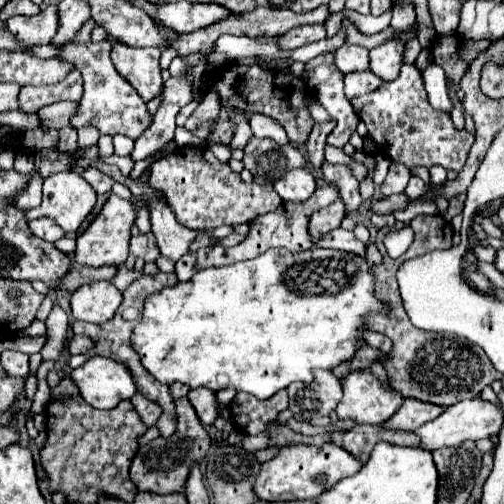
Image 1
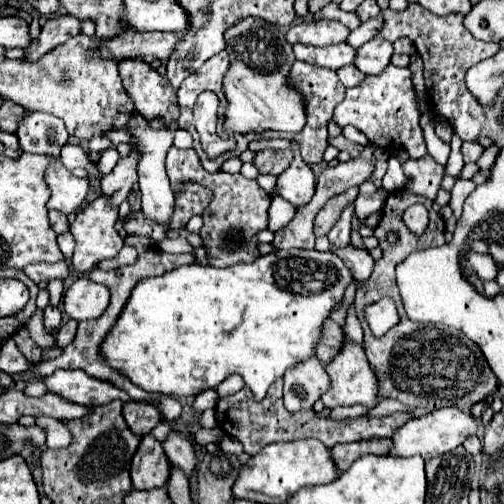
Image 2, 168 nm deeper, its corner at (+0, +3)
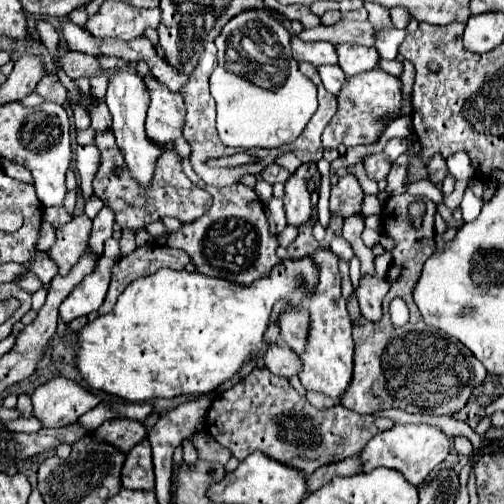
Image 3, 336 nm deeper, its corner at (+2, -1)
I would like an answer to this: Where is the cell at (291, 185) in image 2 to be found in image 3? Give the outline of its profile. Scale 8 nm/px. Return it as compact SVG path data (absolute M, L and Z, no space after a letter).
M302 164L284 184L284 208L290 226L302 224L312 214L312 202L308 192L308 178L312 176L311 164Z

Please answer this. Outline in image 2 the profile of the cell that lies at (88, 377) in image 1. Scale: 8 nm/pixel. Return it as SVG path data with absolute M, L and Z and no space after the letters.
M56 370L52 376L44 378L44 384L48 392L74 404L102 406L110 404L112 400L122 400L122 402L130 400L126 392L120 392L108 382L96 380L82 370Z

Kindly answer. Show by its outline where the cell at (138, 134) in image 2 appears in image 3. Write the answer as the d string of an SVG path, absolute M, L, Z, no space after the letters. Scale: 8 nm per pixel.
M100 56L100 64L106 70L116 68L118 74L108 78L108 92L106 92L106 106L110 108L110 114L114 118L112 124L112 132L116 136L116 144L122 150L122 156L126 160L128 172L134 176L134 180L142 186L150 186L154 180L154 166L160 158L162 152L170 150L170 144L158 144L152 142L144 130L144 118L146 118L146 110L148 110L148 94L146 94L146 86L142 84L142 78L138 74L134 74L128 68L128 62L114 58L114 56Z

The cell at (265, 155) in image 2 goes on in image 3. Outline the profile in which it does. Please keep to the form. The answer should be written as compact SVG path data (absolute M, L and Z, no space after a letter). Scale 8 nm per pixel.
M270 164L266 166L262 172L260 172L260 178L266 180L268 184L274 184L274 182L286 182L286 178L290 176L290 172L278 164Z

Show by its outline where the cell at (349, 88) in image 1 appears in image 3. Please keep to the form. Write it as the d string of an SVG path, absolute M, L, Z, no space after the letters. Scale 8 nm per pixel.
M320 66L318 72L320 72L324 88L336 96L342 90L342 84L346 82L346 74L342 72L342 68L340 66Z

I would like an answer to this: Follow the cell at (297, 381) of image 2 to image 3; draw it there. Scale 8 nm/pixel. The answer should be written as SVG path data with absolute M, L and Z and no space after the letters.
M272 342L266 356L264 356L264 364L270 372L290 378L290 376L298 376L302 370L302 362L298 358L298 354L294 354L288 346Z

